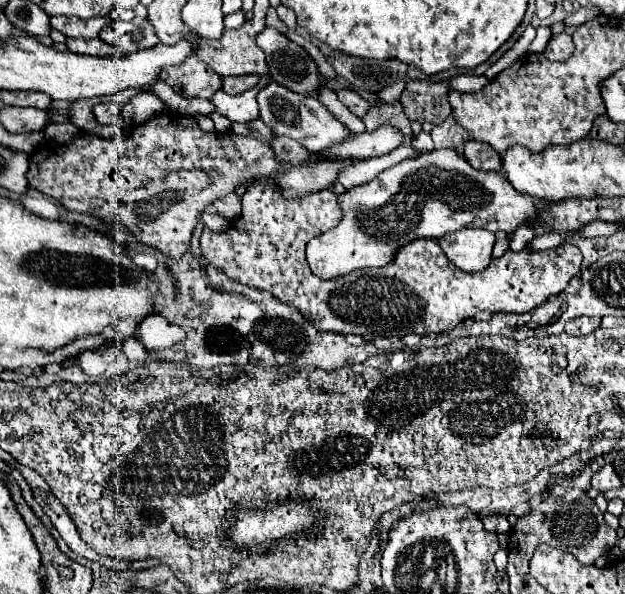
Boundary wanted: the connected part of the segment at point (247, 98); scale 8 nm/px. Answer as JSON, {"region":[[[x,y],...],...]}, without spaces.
{"region":[[[263,74],[261,82],[253,90],[247,90],[243,94],[235,94],[235,96],[225,94],[223,90],[219,90],[219,92],[215,92],[215,96],[211,96],[211,102],[213,102],[213,106],[217,108],[219,114],[227,116],[233,122],[255,120],[255,118],[259,118],[259,108],[255,104],[255,96],[257,96],[259,88],[263,84],[269,84],[269,82],[271,82],[269,74]]]}

